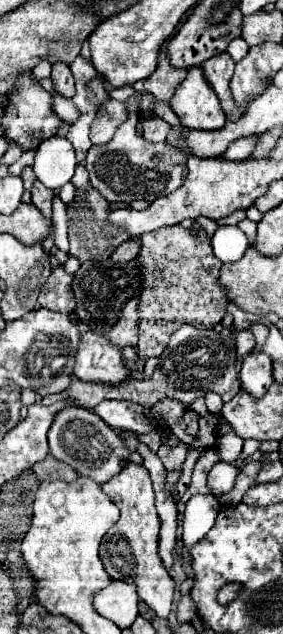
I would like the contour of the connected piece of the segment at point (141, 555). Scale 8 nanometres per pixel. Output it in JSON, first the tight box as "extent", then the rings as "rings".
{"extent":[100,462,174,618],"rings":[[[128,462],[120,474],[102,484],[102,490],[120,508],[120,520],[104,534],[100,546],[100,560],[106,572],[110,574],[110,578],[134,582],[138,586],[140,600],[144,600],[156,612],[156,616],[168,618],[174,596],[174,580],[170,578],[158,556],[160,518],[154,506],[154,490],[148,470],[142,464]]]}

